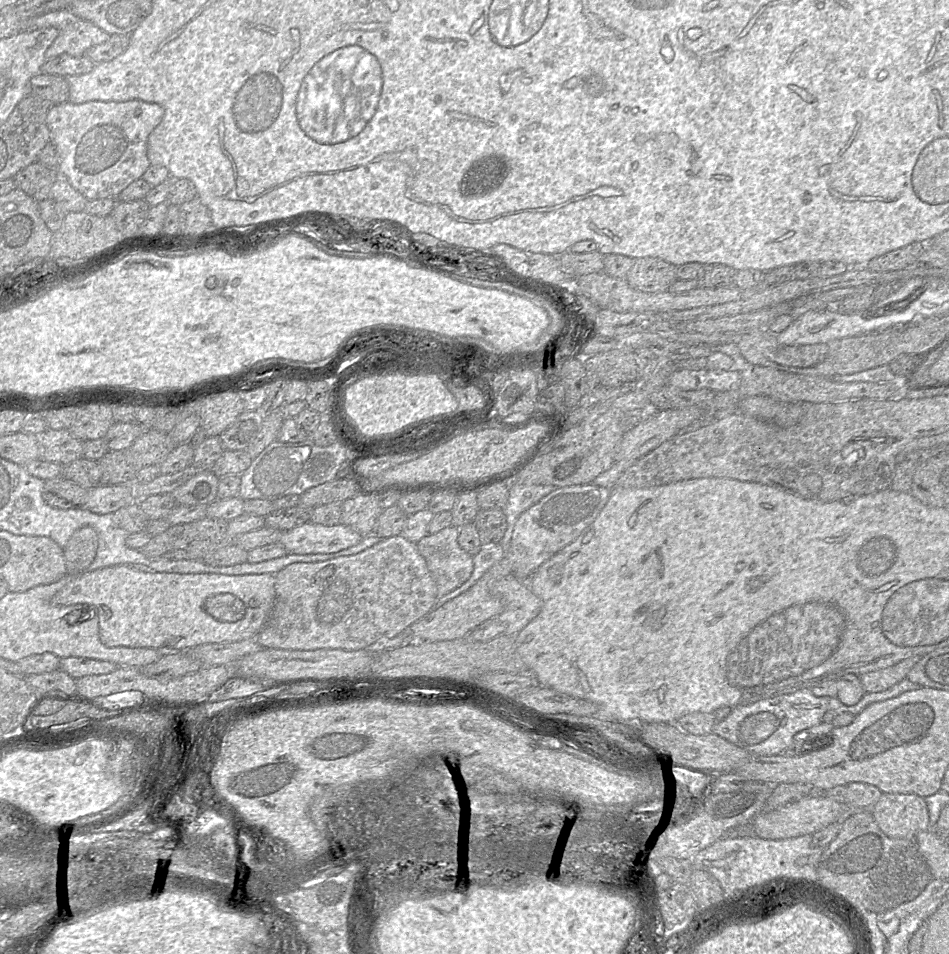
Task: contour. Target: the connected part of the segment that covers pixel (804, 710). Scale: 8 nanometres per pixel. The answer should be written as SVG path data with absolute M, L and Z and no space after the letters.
M801 689L790 694L765 698L746 705L731 707L732 711L722 721L716 722L712 733L728 742L746 750L753 756L774 756L792 752L793 738L802 730L816 726L822 722L822 717L828 711L828 700L833 697L817 697L810 689Z

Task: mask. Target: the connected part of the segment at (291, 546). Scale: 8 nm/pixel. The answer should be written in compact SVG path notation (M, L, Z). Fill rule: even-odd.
M308 521L287 532L283 532L279 543L287 550L287 554L324 554L349 548L357 544L361 539L362 535L342 523L324 526Z

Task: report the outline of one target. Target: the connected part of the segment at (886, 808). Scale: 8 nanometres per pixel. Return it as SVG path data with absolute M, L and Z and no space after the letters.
M883 793L876 804L871 808L871 813L879 828L890 838L915 838L920 832L930 829L927 804L924 798L916 794Z

